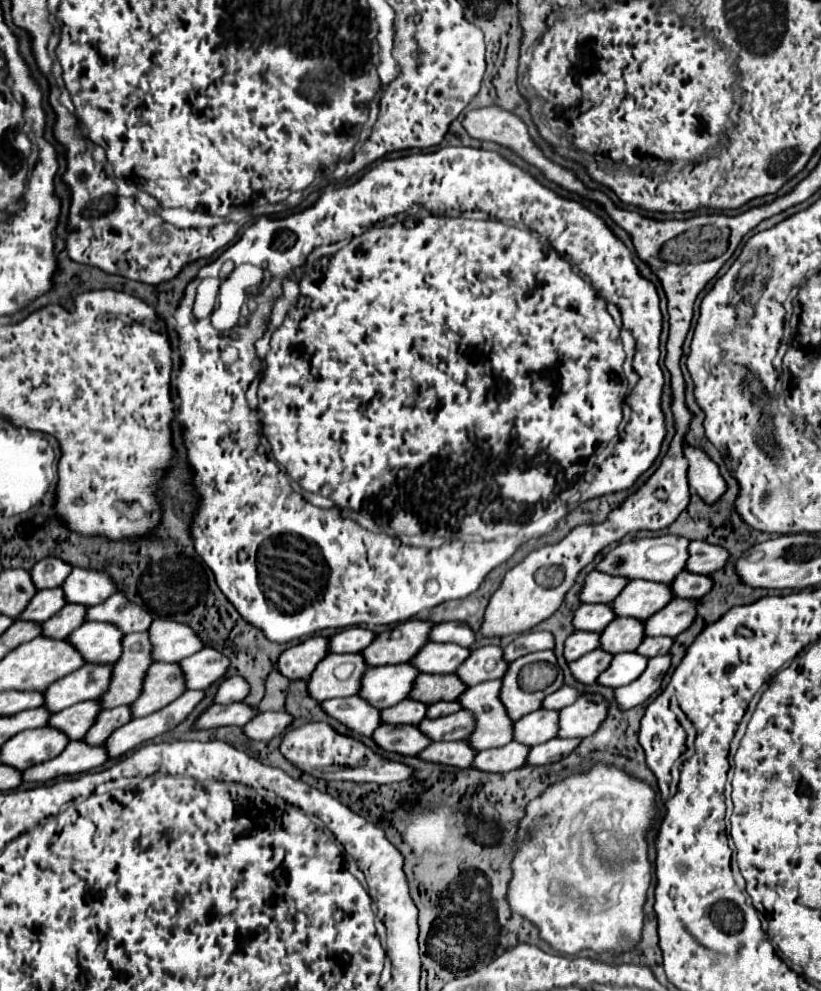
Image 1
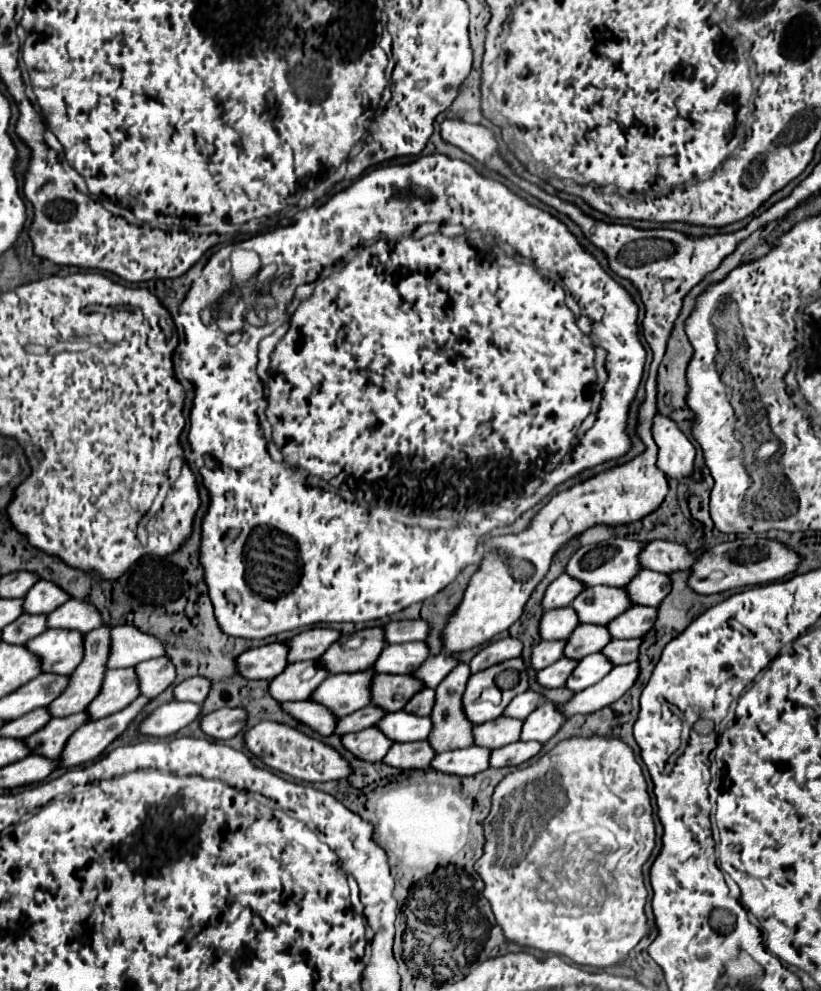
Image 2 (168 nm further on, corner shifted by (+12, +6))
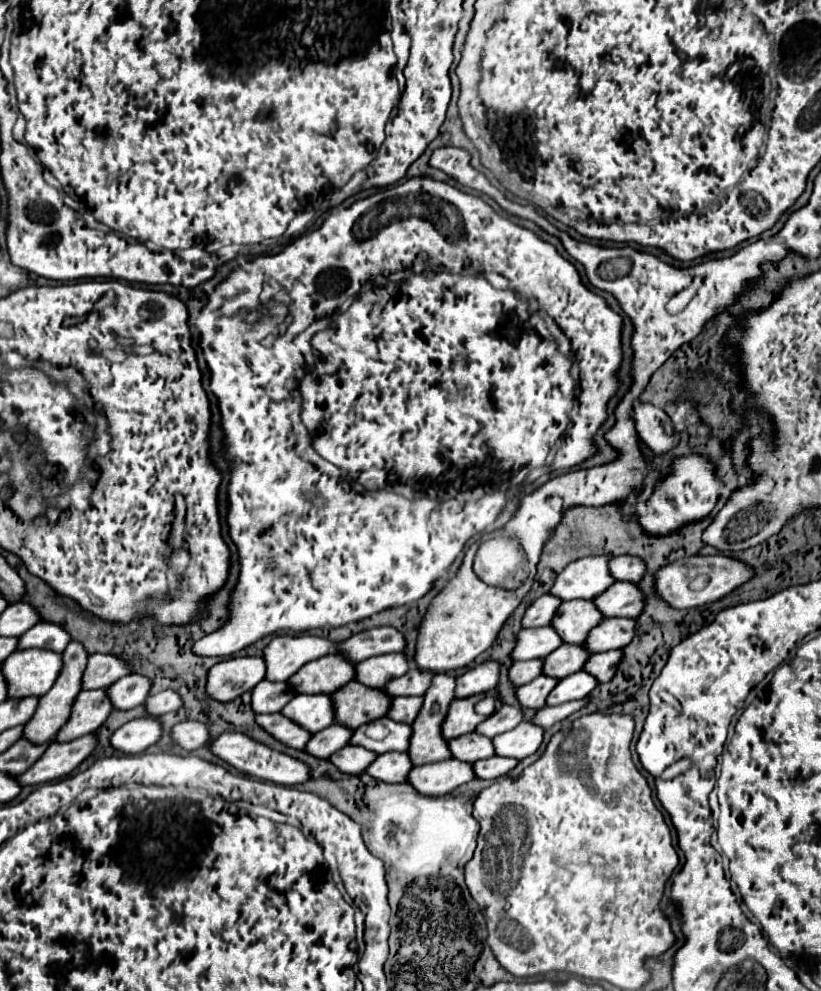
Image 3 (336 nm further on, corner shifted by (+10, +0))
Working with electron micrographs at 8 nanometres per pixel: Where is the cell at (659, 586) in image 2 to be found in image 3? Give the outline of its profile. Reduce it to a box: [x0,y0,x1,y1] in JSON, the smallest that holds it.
[592,582,642,618]

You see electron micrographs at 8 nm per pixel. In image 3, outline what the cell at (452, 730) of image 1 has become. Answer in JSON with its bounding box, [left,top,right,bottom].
[348,716,410,754]

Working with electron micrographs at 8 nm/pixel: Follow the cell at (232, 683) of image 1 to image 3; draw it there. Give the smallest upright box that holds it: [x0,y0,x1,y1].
[144,690,180,718]

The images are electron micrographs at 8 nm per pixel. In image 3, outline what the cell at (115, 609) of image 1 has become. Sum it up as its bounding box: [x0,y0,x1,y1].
[16,622,70,652]

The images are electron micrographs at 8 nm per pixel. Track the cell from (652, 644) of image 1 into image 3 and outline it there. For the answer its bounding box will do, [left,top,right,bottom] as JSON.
[584,650,622,682]

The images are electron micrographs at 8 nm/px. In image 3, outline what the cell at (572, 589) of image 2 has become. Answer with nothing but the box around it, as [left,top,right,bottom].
[522,594,560,628]

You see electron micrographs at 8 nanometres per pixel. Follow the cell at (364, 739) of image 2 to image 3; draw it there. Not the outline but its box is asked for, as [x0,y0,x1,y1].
[328,746,374,774]

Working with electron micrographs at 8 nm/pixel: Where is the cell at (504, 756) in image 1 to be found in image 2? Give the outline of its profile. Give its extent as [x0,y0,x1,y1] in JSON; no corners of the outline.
[432,746,490,776]

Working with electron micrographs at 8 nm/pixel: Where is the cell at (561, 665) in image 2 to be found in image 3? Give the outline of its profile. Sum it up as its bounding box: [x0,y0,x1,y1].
[516,676,558,708]

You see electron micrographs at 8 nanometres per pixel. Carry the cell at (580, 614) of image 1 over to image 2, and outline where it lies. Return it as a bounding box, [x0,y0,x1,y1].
[540,606,580,640]

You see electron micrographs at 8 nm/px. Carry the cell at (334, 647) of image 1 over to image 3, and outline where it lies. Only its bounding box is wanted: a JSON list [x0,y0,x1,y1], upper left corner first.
[262,634,332,682]

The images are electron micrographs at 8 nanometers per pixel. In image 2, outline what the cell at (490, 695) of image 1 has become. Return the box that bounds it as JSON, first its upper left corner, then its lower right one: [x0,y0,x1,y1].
[428,664,474,752]

